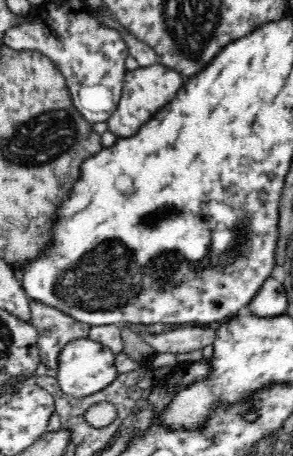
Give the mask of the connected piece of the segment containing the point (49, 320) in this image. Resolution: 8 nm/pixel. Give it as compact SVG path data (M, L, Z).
M29 300L29 308L31 325L39 334L36 348L43 367L56 369L58 355L66 343L89 338L91 326L70 317L70 314L38 300Z

